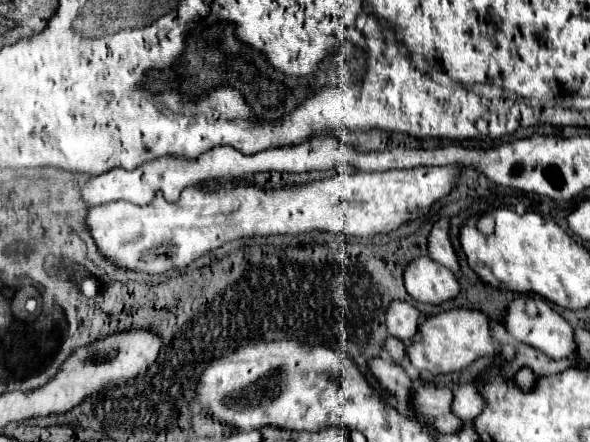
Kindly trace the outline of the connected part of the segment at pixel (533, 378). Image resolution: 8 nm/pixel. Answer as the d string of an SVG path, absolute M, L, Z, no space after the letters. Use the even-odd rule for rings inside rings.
M522 366L514 376L512 376L512 382L518 390L534 390L536 382L540 380L540 376L532 370L532 368L526 368Z

